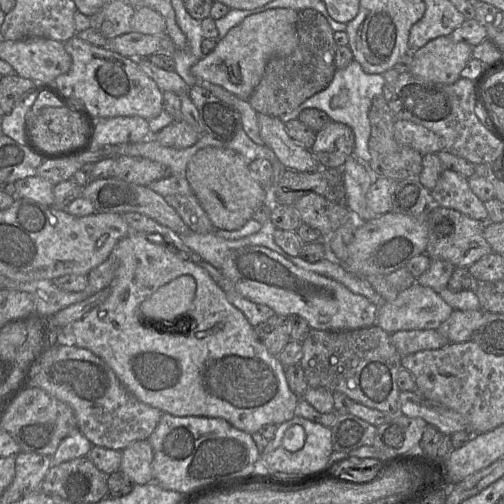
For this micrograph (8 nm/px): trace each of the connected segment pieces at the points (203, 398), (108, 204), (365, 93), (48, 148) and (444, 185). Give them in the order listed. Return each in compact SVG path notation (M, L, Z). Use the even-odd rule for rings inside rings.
M129 227L127 236L116 244L112 253L117 257L119 267L109 286L109 297L81 319L63 328L63 341L88 349L104 360L132 395L163 413L179 417L223 418L250 435L258 432L264 425L280 425L295 416L300 397L289 388L285 368L259 341L246 316L230 303L204 267L199 263L183 260L163 246L151 243L143 234ZM185 275L196 281L195 297L183 318L185 322L162 328L164 332L159 332L152 327L166 326L174 321L142 321L138 316L139 305L160 287ZM181 325L185 325L183 330L178 329Z
M109 177L91 181L87 186L82 188L80 197L92 203L95 213L139 213L178 234L184 234L189 230L175 209L162 196L151 190L148 186L139 186L115 177Z
M353 60L346 68L336 70L333 80L325 90L308 98L296 109L279 116L279 118L284 124L286 124L291 120L297 119L300 113L305 109L315 108L324 111L331 121L344 123L352 129L355 136L354 156L358 160L369 163L371 155L369 153L368 142L371 135L371 125L368 119L368 114L373 98L383 93L384 85L385 80L383 75L368 74L357 61ZM343 88L347 88L349 91L350 98L348 102L342 107L333 108L331 106L332 99Z
M42 107L34 116L32 143L45 152L60 152L83 144L88 126L77 112L66 107Z
M443 169L431 193L439 206L455 209L485 223L489 222L484 202L473 193L468 179L461 174Z

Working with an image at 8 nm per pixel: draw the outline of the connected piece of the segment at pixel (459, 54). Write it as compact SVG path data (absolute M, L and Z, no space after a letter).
M440 36L423 47L412 50L411 73L426 81L452 84L461 78L461 72L472 57L474 46Z

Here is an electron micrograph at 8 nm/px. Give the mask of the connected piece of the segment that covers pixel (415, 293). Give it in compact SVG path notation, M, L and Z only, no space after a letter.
M417 281L410 288L400 291L394 301L384 302L377 308L375 324L389 334L400 330L436 330L454 310L432 288L422 286Z

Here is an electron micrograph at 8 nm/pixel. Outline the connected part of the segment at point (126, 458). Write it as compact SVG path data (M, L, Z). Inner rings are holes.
M139 440L122 451L120 470L135 484L154 482L152 474L153 449L150 442Z

